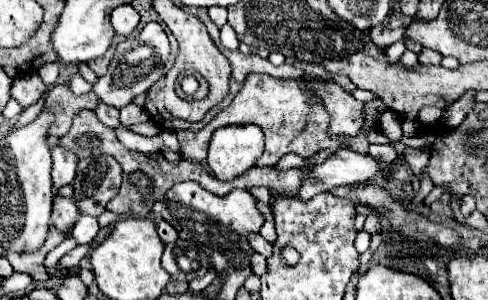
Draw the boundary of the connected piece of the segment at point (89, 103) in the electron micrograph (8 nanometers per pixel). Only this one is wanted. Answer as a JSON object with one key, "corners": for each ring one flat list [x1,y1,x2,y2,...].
{"corners":[[57,84,49,90,47,94,47,102,45,102,45,110,55,110,55,122,49,130,51,136,61,138,69,132,73,116,79,114,83,108,87,110,95,110,95,106,99,104,99,98,95,96,95,92,87,92,81,96,75,96,67,84]]}

